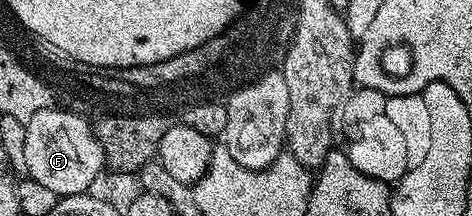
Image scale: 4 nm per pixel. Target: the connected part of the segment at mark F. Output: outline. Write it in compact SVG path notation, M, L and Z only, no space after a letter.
M44 112L26 123L26 149L24 171L28 179L47 186L58 198L89 192L98 183L106 167L105 157L99 153L97 144L81 120L77 117Z

